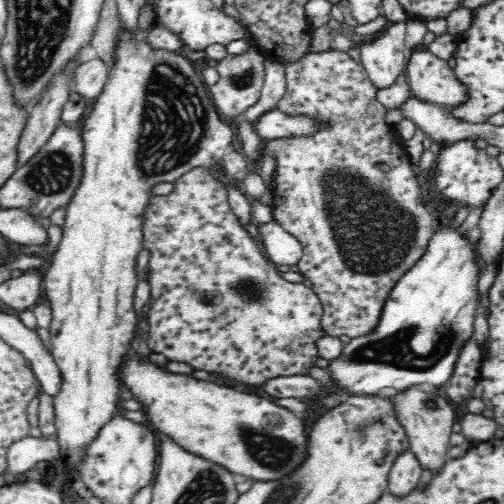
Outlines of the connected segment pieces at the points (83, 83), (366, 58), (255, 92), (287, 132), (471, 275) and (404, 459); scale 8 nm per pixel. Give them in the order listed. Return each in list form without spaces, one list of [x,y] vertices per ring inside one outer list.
[[[101,59],[83,62],[76,73],[76,91],[88,106],[102,93],[108,81],[108,65]]]
[[[406,21],[390,24],[371,39],[357,47],[360,63],[366,69],[370,81],[380,90],[396,83],[406,66],[403,52],[406,50]]]
[[[253,46],[243,54],[229,55],[223,60],[211,63],[220,75],[220,79],[214,86],[209,87],[209,92],[214,99],[218,114],[224,121],[231,122],[234,118],[241,116],[248,106],[258,102],[266,80],[265,62],[262,52]]]
[[[274,108],[259,116],[253,123],[254,131],[262,140],[274,140],[278,138],[290,138],[300,134],[310,134],[316,130],[312,119],[304,115],[292,116],[282,113]]]
[[[438,228],[430,239],[426,254],[394,285],[389,298],[382,308],[382,314],[374,330],[368,334],[350,338],[350,342],[343,344],[338,358],[328,360],[326,373],[328,382],[319,382],[320,390],[312,398],[299,398],[308,408],[323,405],[322,400],[330,394],[375,395],[382,388],[396,388],[404,391],[414,386],[431,387],[442,386],[454,370],[458,360],[458,352],[474,332],[474,316],[478,308],[478,263],[476,263],[475,237],[473,243],[466,243],[454,228]]]
[[[412,451],[403,452],[392,465],[387,492],[395,498],[406,498],[418,488],[422,467]]]

